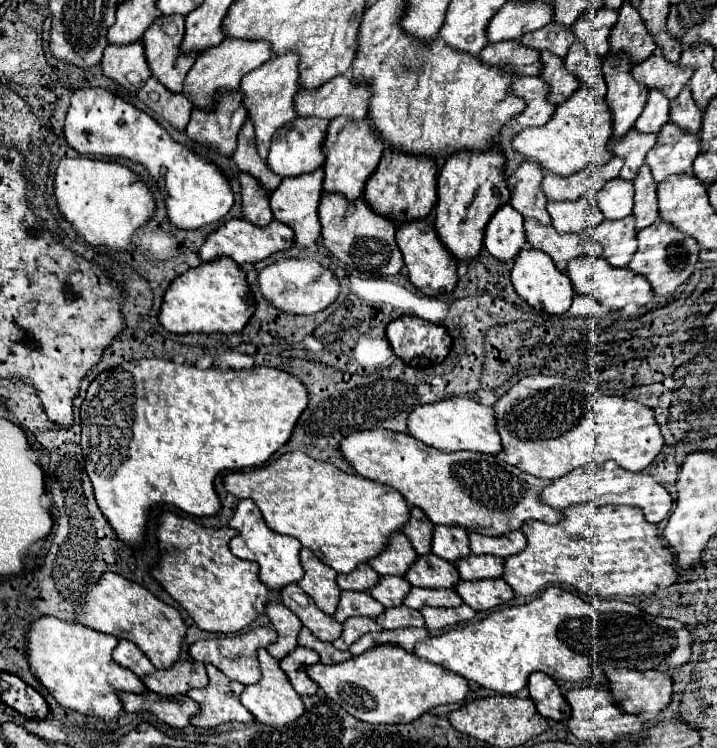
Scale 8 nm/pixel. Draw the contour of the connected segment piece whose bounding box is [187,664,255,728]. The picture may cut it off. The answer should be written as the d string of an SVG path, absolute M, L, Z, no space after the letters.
M207 664L209 684L201 690L189 690L187 696L199 702L201 714L191 720L197 728L217 728L227 722L243 722L253 724L255 716L243 708L239 702L241 692L245 686L241 682L229 680L219 668L213 664Z

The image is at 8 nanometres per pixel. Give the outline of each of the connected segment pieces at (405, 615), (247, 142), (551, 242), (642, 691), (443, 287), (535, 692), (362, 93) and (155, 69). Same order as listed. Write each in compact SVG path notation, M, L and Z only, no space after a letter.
M395 606L395 608L387 608L381 616L377 616L377 624L383 626L385 630L393 630L393 628L407 628L407 626L423 626L425 620L419 610L407 606Z
M247 120L245 126L239 132L239 144L233 154L233 160L241 172L251 174L265 192L273 192L281 184L281 176L273 174L267 164L259 158L257 148L255 148L255 136L253 136L253 124Z
M525 220L525 236L531 248L549 254L561 272L565 272L573 258L601 254L601 246L597 242L587 242L579 234L559 234L553 226L537 224L537 220Z
M611 668L605 672L611 684L611 692L613 698L617 702L617 706L629 714L639 716L643 722L653 720L659 712L663 712L673 696L673 680L669 674L663 672L637 672L637 670L629 670L629 668Z
M415 220L415 222L401 224L397 228L397 246L403 254L407 276L417 290L421 290L425 296L433 296L433 298L453 292L453 288L457 284L457 264L455 264L457 260L453 260L453 256L439 242L431 222Z
M533 672L529 676L527 688L529 688L531 700L535 702L537 712L543 718L549 718L549 720L567 720L569 718L571 708L569 708L567 700L563 698L555 680L551 680L547 674Z
M337 76L313 92L299 90L295 96L295 112L303 118L317 116L333 120L343 116L361 122L367 118L367 100L367 88L353 84L349 76Z
M161 16L153 22L141 42L151 76L171 92L181 92L183 78L195 62L195 56L183 56L179 44L183 40L183 16Z

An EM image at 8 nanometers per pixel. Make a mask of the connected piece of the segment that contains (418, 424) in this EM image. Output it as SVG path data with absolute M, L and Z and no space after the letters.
M445 398L437 404L417 406L407 418L409 434L427 446L453 452L453 450L469 450L493 454L501 450L501 438L497 432L497 420L493 418L493 408L483 406L473 398Z

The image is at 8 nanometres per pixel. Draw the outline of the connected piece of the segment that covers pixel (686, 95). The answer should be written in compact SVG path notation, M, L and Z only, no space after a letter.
M685 88L673 102L671 102L671 122L679 126L685 134L699 134L701 130L701 112L691 98L691 90Z

